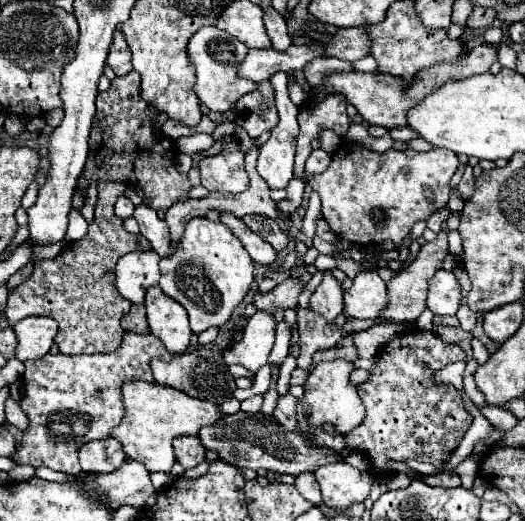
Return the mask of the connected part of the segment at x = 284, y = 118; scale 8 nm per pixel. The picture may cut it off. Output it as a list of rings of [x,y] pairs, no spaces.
[[[285,72],[273,74],[269,78],[269,82],[273,84],[273,90],[275,90],[275,104],[277,104],[277,110],[279,110],[279,124],[271,130],[269,140],[259,148],[257,172],[267,182],[269,190],[277,190],[277,188],[285,188],[289,184],[289,180],[293,178],[293,158],[295,158],[295,146],[297,146],[295,142],[297,142],[297,134],[299,134],[299,124],[297,124],[299,108],[289,98],[287,74]]]

